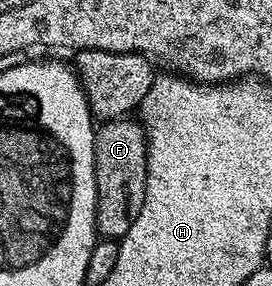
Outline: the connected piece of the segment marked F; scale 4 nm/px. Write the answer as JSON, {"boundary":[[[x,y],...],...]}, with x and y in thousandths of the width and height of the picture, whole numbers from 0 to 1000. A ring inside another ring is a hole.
{"boundary":[[[489,409],[408,413],[379,423],[346,462],[346,598],[360,647],[353,783],[360,815],[390,839],[445,839],[500,783],[529,713],[544,573],[537,490],[544,458],[518,423]]]}

